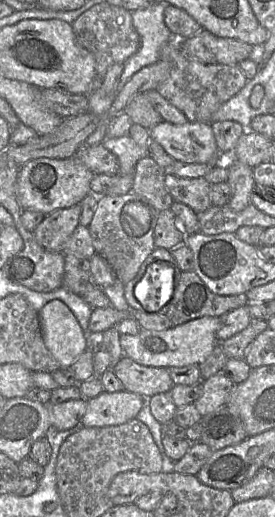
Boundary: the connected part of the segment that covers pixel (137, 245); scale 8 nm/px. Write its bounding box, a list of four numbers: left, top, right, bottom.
[88,191,158,285]

